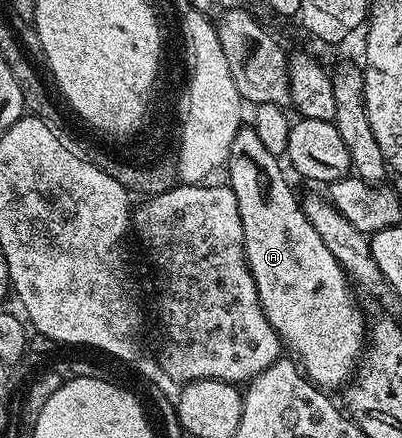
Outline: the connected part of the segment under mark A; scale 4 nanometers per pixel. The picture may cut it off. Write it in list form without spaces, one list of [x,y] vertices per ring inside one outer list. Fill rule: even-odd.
[[[294,188],[288,191],[287,197],[279,197],[279,205],[275,205],[275,209],[271,209],[267,201],[243,201],[243,197],[237,197],[237,207],[241,215],[247,266],[253,275],[259,302],[269,323],[277,331],[284,346],[295,352],[294,360],[301,366],[308,381],[327,391],[346,386],[365,352],[369,325],[363,322],[363,313],[351,294],[352,282],[341,263],[333,259],[321,235],[317,235],[309,219],[305,219],[303,206]]]

